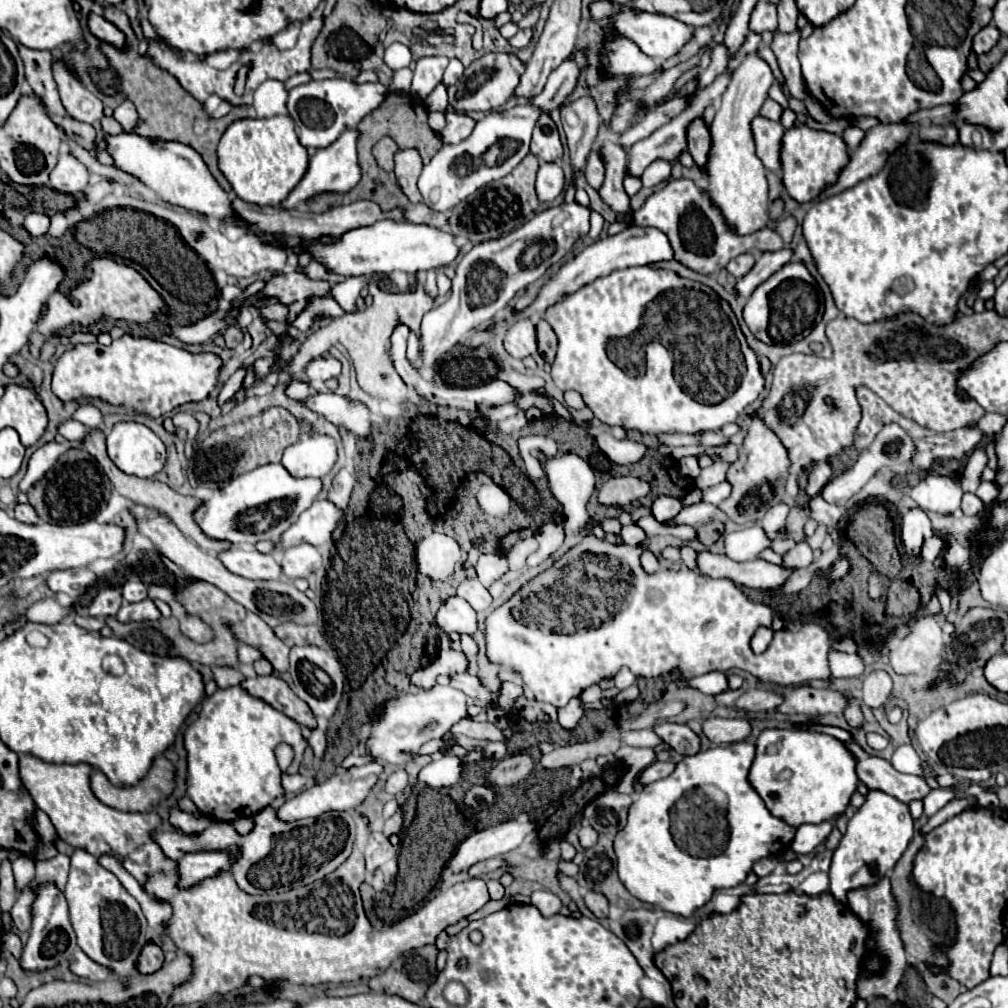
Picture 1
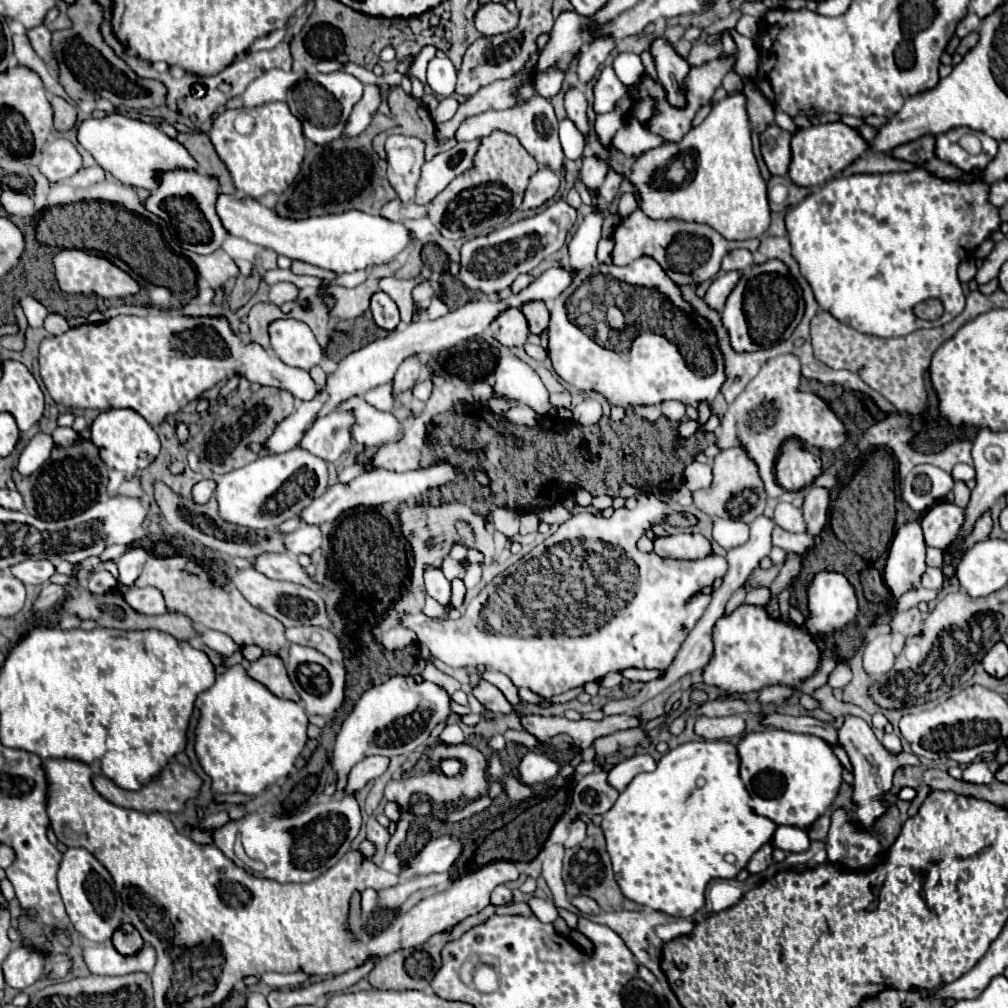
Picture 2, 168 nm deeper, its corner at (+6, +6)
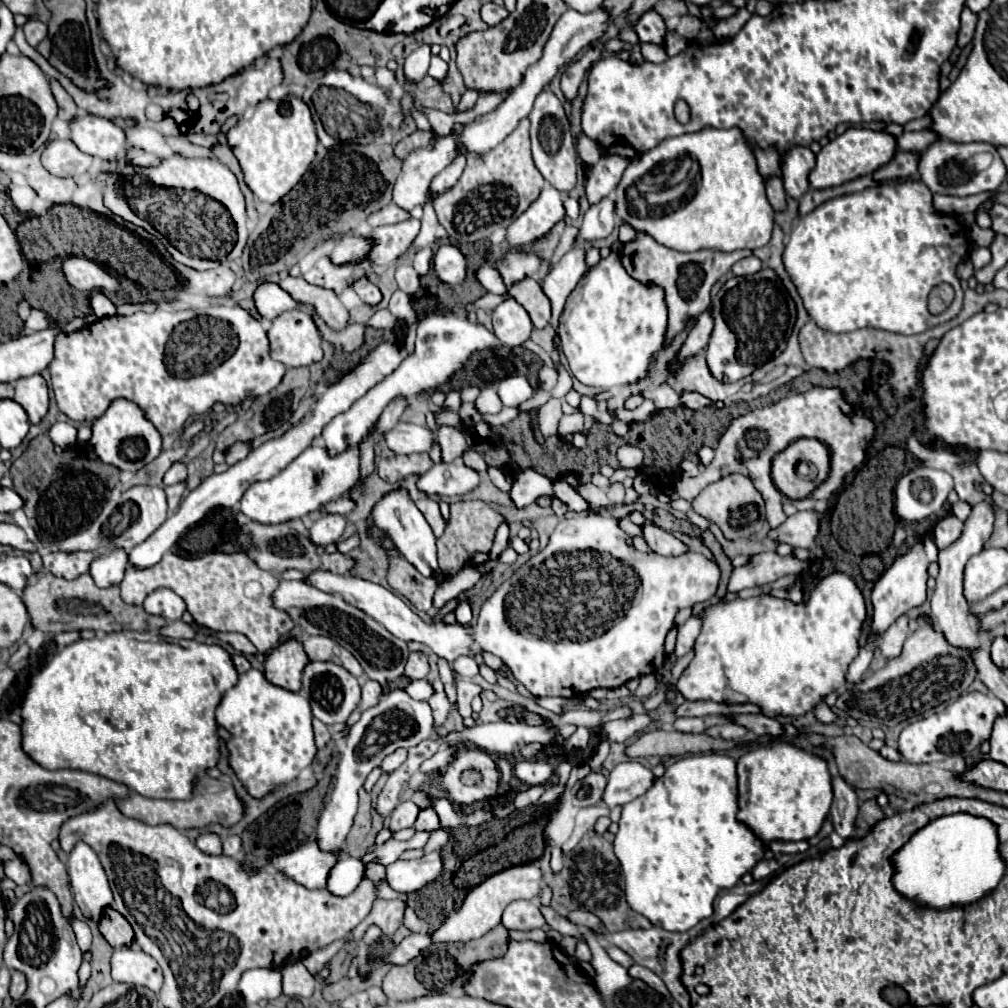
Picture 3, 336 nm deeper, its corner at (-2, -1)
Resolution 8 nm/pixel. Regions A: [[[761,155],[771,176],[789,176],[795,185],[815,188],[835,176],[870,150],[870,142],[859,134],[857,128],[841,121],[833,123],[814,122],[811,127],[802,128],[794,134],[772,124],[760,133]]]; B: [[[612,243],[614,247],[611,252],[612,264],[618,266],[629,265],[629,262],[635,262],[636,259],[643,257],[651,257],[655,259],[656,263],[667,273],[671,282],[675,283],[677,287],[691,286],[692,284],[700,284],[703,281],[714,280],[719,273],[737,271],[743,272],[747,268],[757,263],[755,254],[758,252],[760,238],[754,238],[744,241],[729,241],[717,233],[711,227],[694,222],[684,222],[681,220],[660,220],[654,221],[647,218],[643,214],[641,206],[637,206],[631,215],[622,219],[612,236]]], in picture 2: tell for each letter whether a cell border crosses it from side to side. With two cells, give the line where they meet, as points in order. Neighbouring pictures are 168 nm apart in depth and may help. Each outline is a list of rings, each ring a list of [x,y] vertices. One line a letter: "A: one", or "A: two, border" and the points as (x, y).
A: two, border (792, 134), (789, 142), (791, 160), (788, 167), (788, 175)
B: two, border (755, 253), (744, 247), (738, 247), (729, 251), (721, 259), (719, 268), (721, 272)

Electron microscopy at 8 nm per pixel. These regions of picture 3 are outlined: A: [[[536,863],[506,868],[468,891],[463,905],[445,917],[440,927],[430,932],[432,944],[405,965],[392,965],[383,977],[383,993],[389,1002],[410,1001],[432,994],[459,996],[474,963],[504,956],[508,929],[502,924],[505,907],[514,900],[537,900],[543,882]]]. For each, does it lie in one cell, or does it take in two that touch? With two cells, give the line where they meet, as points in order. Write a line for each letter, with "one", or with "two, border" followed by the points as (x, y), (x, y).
A: two, border (501, 923), (499, 922), (484, 934), (468, 941), (432, 943)

